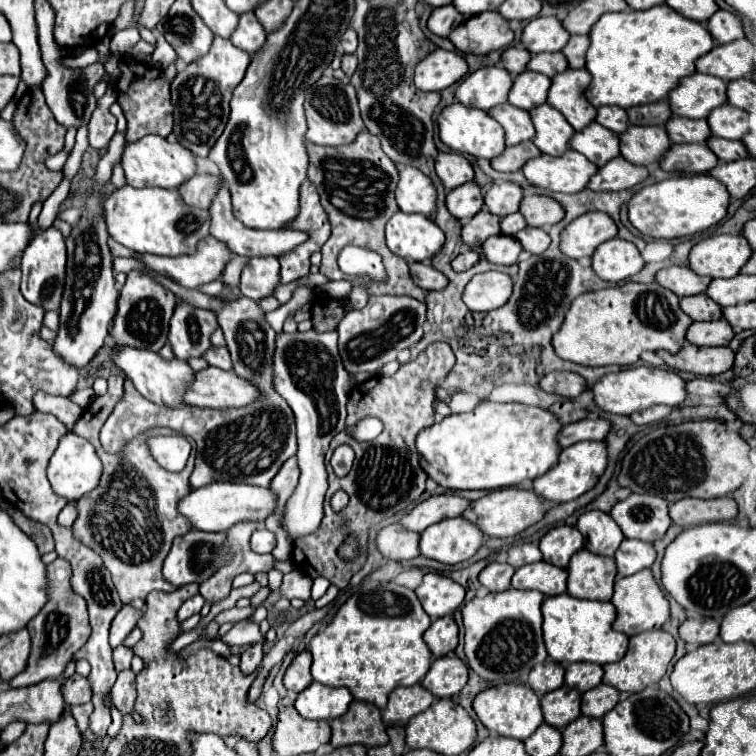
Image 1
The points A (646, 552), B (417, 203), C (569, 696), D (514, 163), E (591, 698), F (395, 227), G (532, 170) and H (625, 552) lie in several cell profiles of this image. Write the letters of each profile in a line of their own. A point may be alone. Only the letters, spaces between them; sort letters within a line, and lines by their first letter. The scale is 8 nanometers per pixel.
A H
B
C
D
E
F
G

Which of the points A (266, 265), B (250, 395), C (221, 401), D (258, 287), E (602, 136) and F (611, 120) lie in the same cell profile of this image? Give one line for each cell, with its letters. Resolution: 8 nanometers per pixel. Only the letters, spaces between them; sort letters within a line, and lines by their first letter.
A D
B C
E
F

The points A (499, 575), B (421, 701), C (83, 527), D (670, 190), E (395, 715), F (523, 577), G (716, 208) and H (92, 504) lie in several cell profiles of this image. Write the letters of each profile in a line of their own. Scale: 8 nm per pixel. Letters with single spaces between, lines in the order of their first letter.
A
B E
C H
D G
F

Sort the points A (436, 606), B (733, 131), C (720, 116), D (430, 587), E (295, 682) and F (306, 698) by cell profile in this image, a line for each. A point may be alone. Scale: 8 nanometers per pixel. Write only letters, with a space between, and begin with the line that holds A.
A D
B C
E
F

